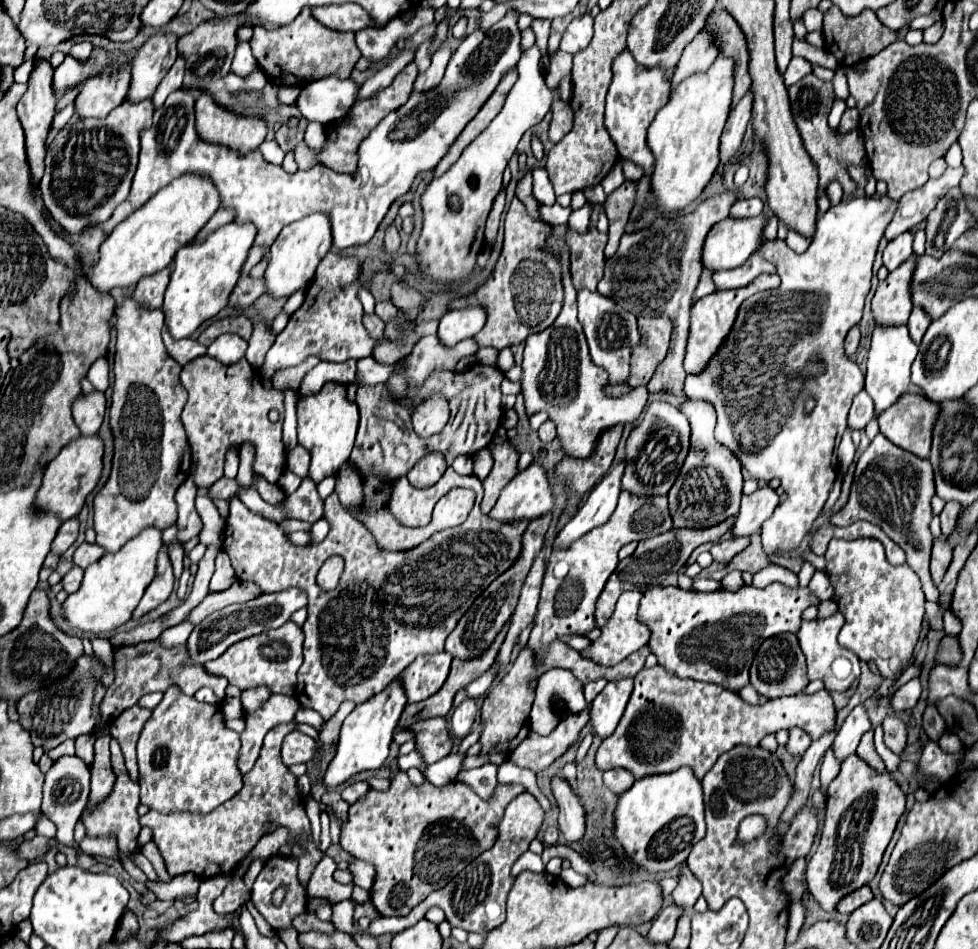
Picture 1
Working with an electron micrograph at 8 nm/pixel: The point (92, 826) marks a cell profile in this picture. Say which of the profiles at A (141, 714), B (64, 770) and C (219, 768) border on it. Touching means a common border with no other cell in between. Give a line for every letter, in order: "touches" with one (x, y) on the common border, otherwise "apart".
A: touches (124, 760)
B: touches (82, 813)
C: touches (140, 791)

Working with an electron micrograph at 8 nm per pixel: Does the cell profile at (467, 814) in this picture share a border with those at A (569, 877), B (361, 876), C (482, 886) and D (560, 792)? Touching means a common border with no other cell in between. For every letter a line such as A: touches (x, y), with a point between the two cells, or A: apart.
A: apart
B: touches (371, 865)
C: touches (464, 867)
D: apart

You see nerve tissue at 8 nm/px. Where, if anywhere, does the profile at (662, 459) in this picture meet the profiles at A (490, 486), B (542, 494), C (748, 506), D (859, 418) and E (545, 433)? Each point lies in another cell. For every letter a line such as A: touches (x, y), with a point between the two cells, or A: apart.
A: apart
B: apart
C: apart
D: apart
E: apart

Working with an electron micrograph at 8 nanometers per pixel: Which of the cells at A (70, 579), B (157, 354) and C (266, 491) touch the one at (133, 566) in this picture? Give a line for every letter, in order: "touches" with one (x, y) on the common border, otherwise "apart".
A: touches (80, 585)
B: touches (134, 537)
C: apart

